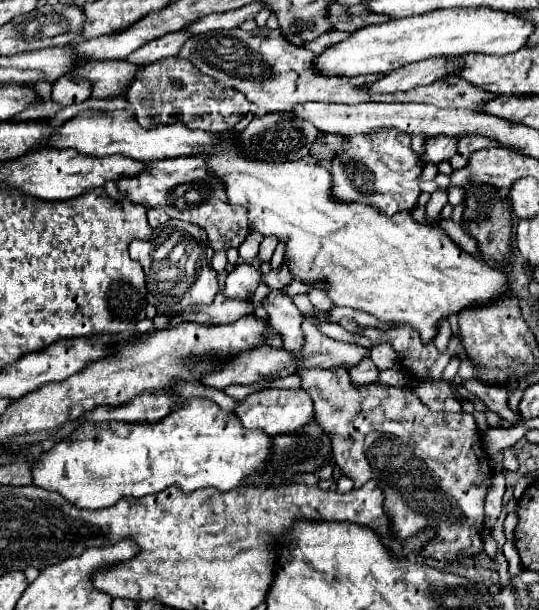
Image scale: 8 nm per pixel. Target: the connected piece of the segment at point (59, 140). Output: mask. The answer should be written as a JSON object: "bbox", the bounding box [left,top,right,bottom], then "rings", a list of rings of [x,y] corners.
{"bbox":[48,109,510,345],"rings":[[[124,109],[106,113],[86,111],[58,127],[56,133],[48,139],[48,145],[56,149],[72,147],[92,157],[120,153],[146,163],[182,155],[208,155],[208,165],[212,173],[226,185],[230,205],[242,205],[248,209],[250,227],[262,235],[278,235],[282,241],[288,239],[284,263],[288,265],[294,277],[300,277],[302,281],[326,281],[326,293],[334,301],[334,305],[366,311],[378,317],[380,321],[398,321],[414,327],[420,333],[424,345],[434,341],[442,319],[460,313],[468,307],[490,305],[492,301],[498,301],[508,295],[510,283],[506,279],[506,273],[462,251],[438,225],[420,225],[412,219],[410,211],[388,217],[368,205],[336,203],[330,199],[330,173],[314,159],[262,163],[248,159],[236,143],[234,135],[230,135],[228,139],[222,137],[224,135],[190,131],[182,123],[156,125],[154,129],[146,131],[136,123],[130,109]]]}

